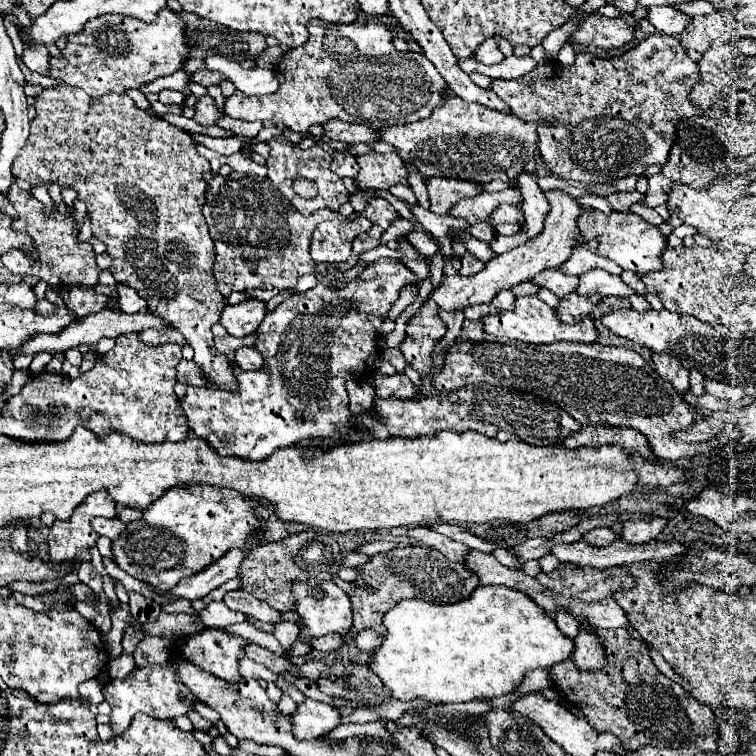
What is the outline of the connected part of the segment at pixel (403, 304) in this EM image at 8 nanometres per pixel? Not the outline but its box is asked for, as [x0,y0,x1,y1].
[387,284,419,320]

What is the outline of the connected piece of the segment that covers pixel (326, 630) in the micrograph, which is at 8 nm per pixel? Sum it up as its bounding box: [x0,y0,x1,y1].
[291,578,351,646]

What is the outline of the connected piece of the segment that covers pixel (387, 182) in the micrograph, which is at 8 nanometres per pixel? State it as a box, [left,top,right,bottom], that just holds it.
[355,152,407,190]

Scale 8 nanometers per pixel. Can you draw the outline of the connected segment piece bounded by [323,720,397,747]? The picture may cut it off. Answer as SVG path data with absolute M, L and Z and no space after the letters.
M385 720L367 722L364 724L341 724L323 737L331 738L332 740L342 740L348 737L373 737L380 738L383 741L385 739L389 745L397 747L393 742L393 737L389 734L385 726Z

